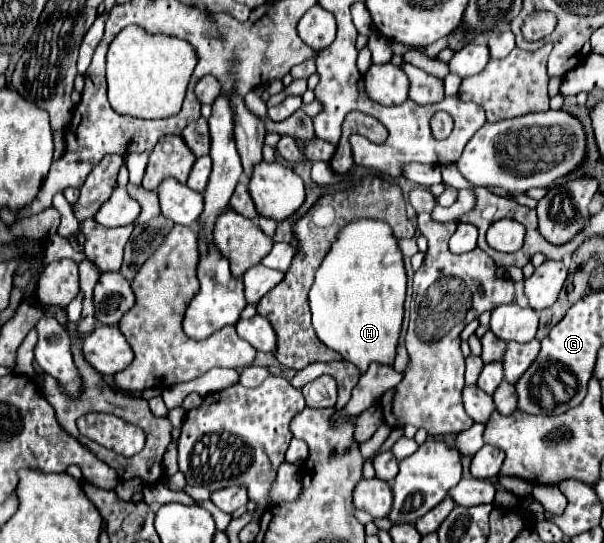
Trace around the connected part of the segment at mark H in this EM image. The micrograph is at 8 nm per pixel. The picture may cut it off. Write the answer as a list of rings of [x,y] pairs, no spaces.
[[[352,221],[316,271],[310,289],[312,325],[318,339],[366,373],[370,363],[394,365],[402,331],[406,273],[396,237],[384,221]]]

